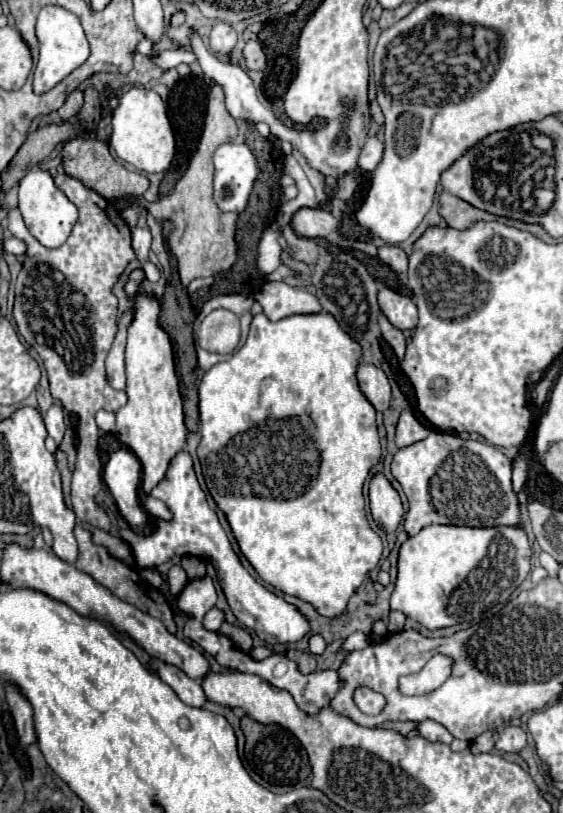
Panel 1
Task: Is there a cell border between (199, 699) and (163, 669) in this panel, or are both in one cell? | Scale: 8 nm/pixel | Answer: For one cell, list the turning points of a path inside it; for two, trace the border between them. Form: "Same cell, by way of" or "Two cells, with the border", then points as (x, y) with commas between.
Same cell, by way of (194, 686), (181, 686)

